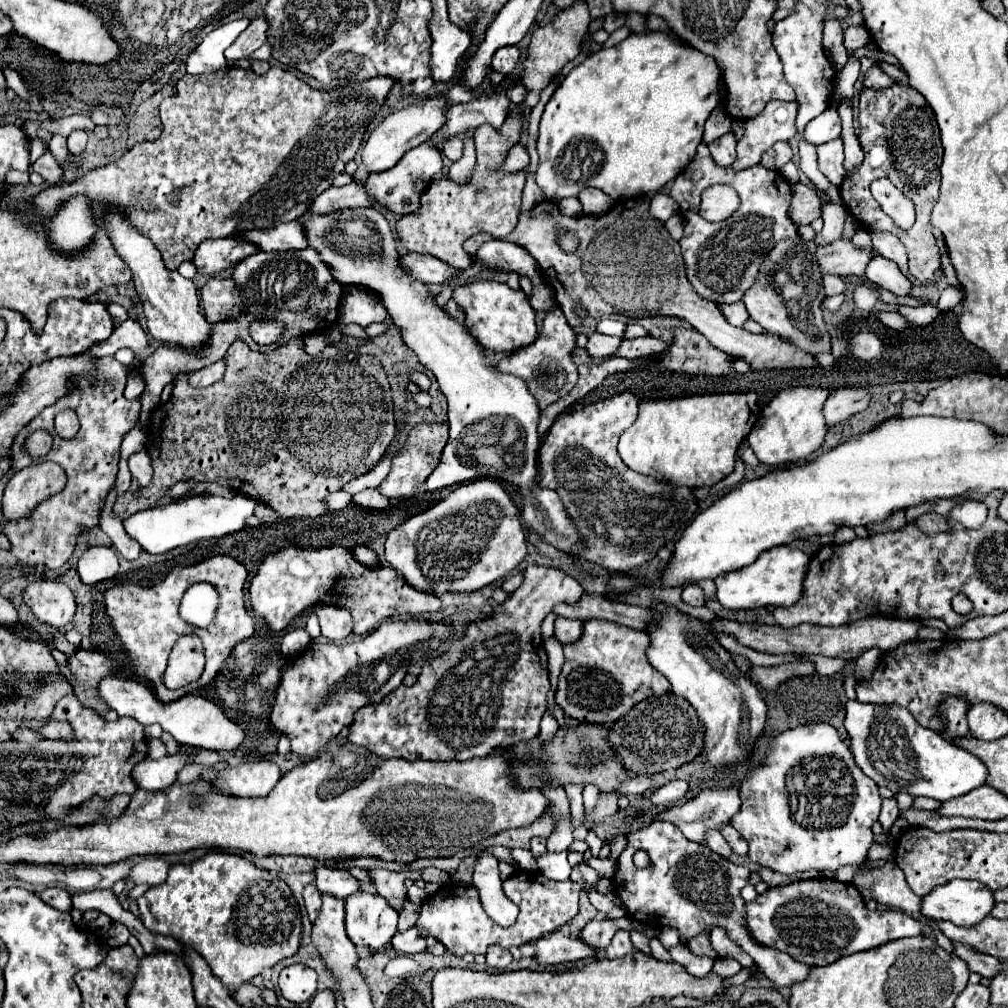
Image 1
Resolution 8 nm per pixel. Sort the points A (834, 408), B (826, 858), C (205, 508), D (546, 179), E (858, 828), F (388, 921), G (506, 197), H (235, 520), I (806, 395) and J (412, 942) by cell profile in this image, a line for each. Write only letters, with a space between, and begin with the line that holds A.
A
B E
C H
D
F
G
I
J

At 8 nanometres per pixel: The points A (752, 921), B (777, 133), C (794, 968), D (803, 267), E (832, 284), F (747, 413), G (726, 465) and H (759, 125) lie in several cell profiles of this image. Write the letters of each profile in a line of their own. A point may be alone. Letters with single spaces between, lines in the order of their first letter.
A
B H
C
D
E
F G

